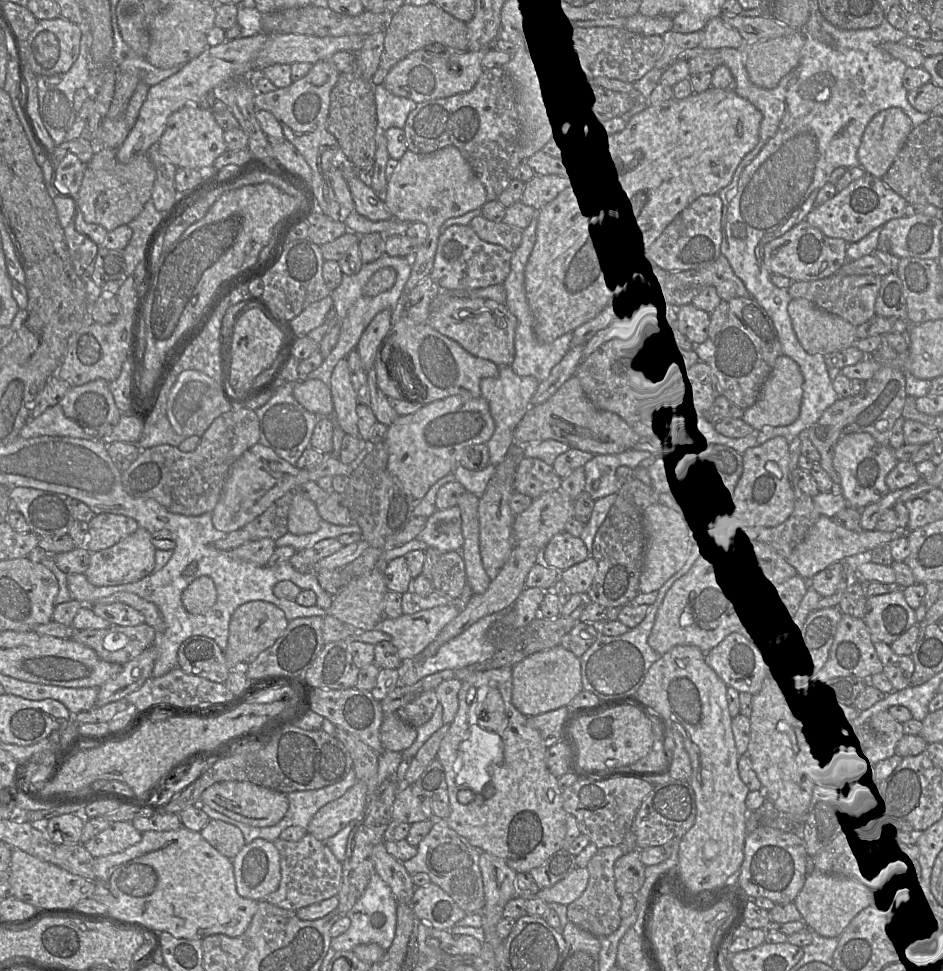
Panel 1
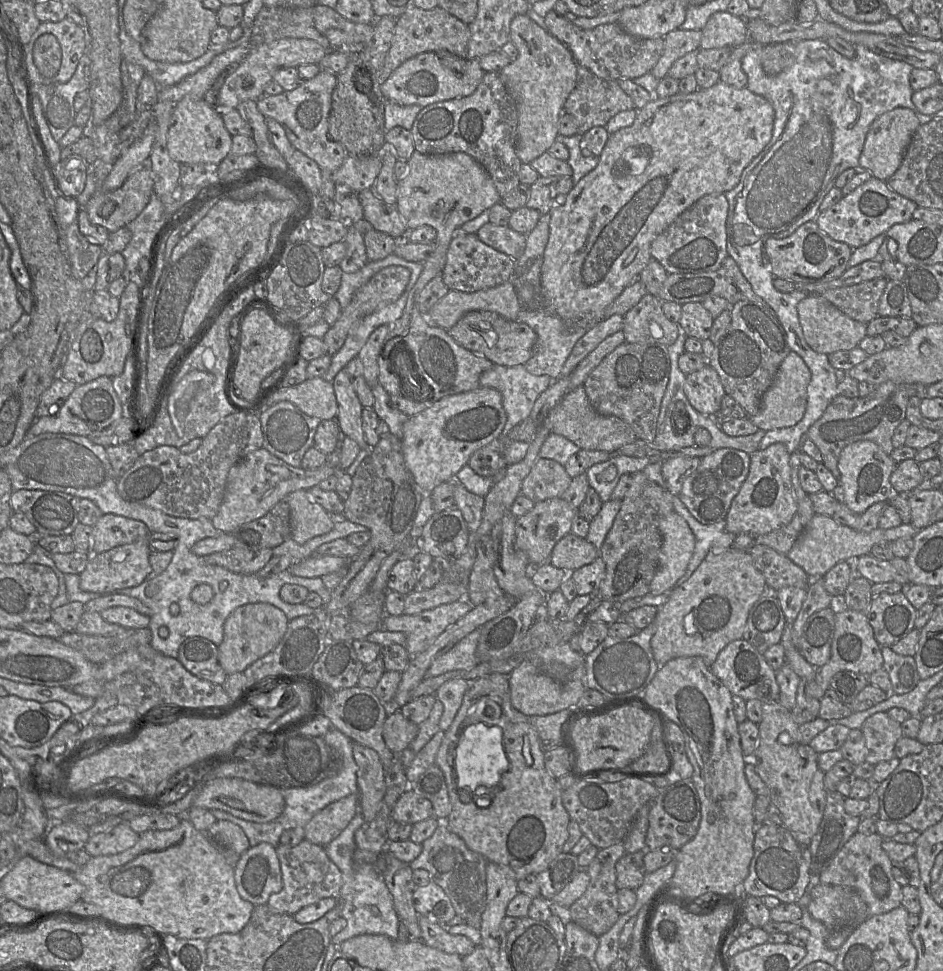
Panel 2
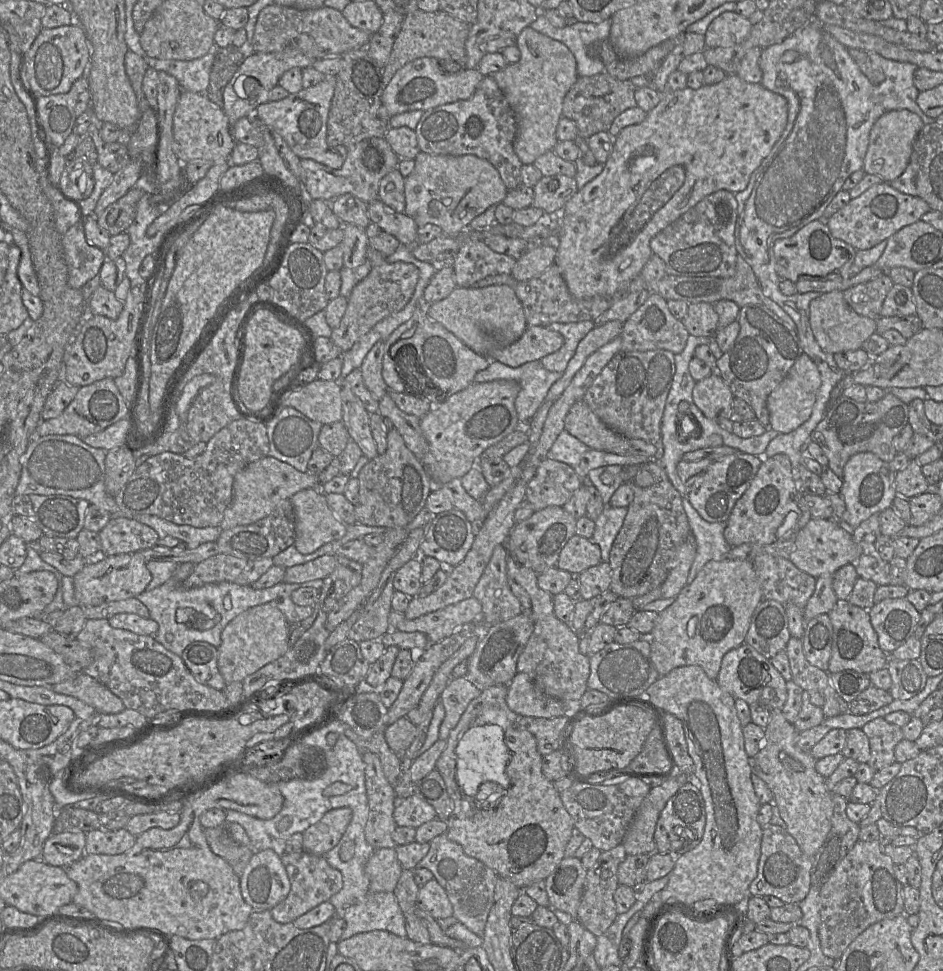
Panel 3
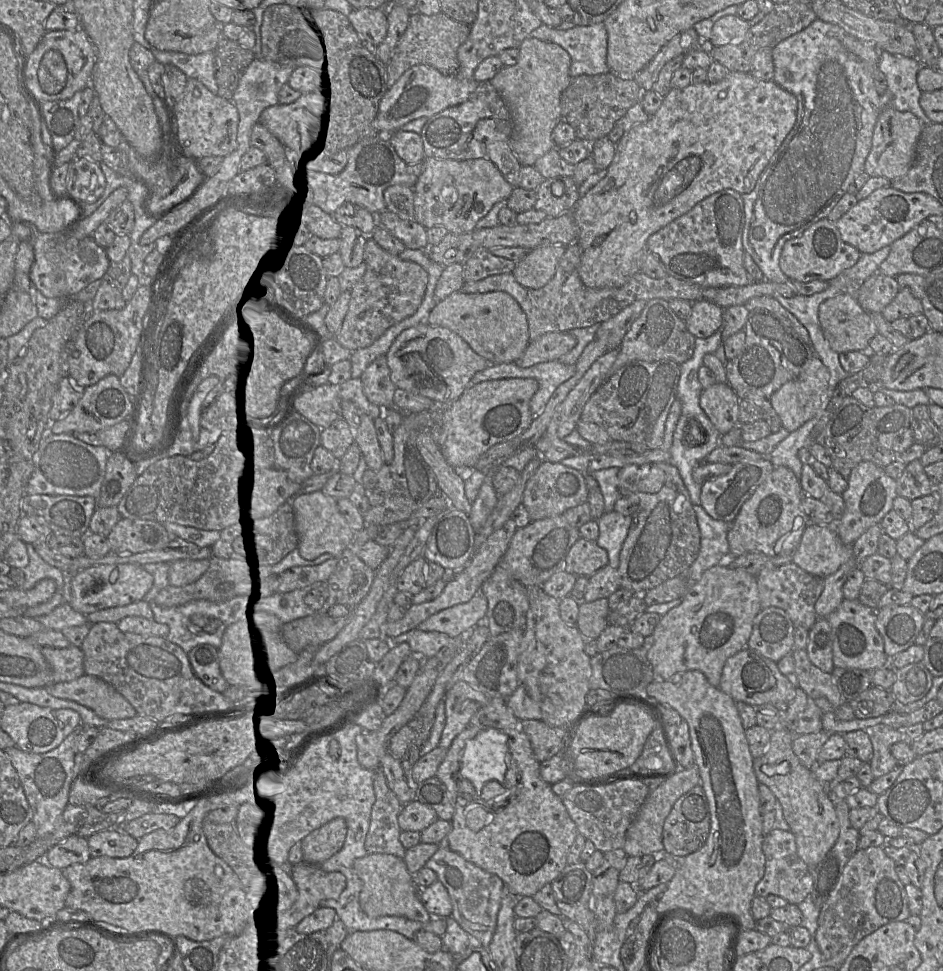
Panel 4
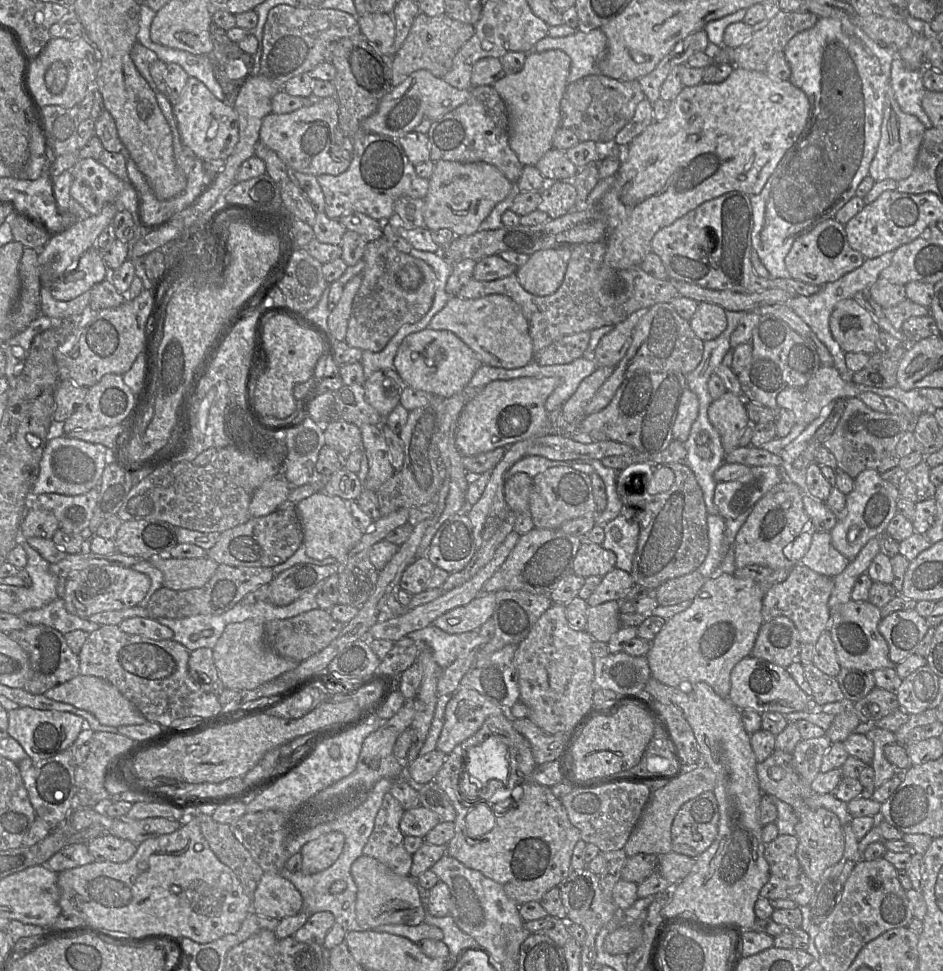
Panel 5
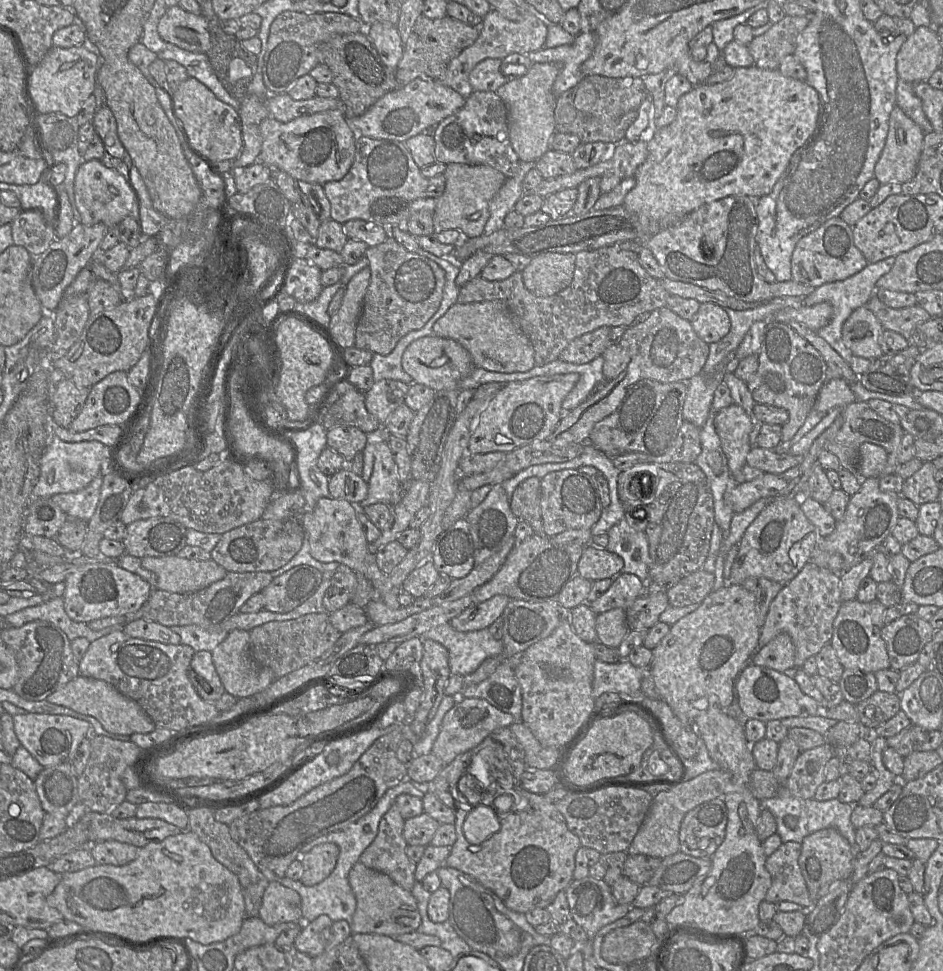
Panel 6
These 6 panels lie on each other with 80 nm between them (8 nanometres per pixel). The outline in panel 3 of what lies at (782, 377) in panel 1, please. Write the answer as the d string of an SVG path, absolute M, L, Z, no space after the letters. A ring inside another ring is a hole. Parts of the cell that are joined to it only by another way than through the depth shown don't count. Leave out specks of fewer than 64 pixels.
M805 353L799 356L786 377L767 399L770 415L770 429L779 433L790 433L811 416L816 395L821 385L821 375L817 365Z

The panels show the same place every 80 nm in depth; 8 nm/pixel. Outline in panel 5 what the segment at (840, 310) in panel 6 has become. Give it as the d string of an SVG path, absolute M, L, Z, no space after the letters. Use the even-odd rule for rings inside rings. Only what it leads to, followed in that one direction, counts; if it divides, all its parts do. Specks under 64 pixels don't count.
M886 252L879 257L865 259L858 268L848 272L836 281L821 286L817 293L811 296L793 296L784 303L811 328L818 339L827 347L834 359L833 367L835 367L844 377L850 377L851 373L845 362L846 352L842 350L838 342L832 336L829 324L831 313L839 301L854 298L854 295L859 291L869 290L869 288L878 280L881 271L890 265L892 257L893 252Z

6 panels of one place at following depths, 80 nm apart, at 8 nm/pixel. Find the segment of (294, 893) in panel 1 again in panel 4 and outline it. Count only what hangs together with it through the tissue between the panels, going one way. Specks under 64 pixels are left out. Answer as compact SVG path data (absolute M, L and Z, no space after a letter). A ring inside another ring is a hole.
M308 863L293 865L293 880L296 887L296 901L294 904L277 914L267 914L273 916L273 921L284 929L295 929L296 926L308 915L312 914L321 902L327 899L336 899L346 887L346 878L341 872L325 872L318 865Z

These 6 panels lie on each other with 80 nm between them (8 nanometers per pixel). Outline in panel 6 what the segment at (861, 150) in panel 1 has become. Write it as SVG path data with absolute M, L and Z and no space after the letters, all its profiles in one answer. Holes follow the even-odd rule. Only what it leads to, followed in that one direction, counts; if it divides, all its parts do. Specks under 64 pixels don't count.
M896 105L890 113L884 148L874 169L881 184L903 184L913 179L920 159L924 133Z

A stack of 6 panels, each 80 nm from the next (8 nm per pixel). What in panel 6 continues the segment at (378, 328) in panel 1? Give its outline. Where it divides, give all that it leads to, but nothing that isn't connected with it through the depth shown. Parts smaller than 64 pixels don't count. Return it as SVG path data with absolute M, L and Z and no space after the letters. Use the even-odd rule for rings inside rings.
M398 380L375 381L365 392L366 408L384 425L398 406L404 403L408 389L408 384Z

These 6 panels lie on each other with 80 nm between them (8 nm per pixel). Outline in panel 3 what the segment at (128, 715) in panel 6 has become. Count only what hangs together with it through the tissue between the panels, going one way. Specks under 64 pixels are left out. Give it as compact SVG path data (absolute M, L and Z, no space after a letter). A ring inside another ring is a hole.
M84 672L75 674L73 677L71 677L65 681L62 681L60 683L54 684L53 686L46 686L46 687L51 687L51 689L57 693L70 695L70 696L73 696L73 697L76 697L76 698L82 700L83 702L92 706L98 714L115 714L115 713L119 713L119 712L123 711L126 708L124 703L118 696L116 696L114 693L112 693L101 682L99 682L98 680L85 674Z

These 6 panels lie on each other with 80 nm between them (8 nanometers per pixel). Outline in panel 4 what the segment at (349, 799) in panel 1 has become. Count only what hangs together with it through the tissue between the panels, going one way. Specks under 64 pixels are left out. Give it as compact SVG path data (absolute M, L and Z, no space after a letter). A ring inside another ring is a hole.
M342 817L315 829L301 841L303 861L320 866L342 849L346 834L347 824Z

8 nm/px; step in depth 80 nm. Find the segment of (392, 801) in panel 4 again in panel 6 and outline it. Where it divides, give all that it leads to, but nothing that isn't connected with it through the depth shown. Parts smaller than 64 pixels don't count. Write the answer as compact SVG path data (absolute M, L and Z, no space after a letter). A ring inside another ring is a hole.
M394 803L385 813L379 823L378 833L372 843L361 854L359 861L366 867L384 873L402 888L411 891L416 879L416 864L406 854L406 842L403 836L405 819Z

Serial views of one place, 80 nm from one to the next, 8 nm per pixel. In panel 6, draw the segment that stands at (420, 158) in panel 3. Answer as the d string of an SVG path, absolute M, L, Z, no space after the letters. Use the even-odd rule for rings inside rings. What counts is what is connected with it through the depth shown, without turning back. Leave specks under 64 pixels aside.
M449 163L443 172L445 190L437 199L432 213L436 230L456 229L469 238L484 234L490 215L490 203L507 179L501 172L488 165Z

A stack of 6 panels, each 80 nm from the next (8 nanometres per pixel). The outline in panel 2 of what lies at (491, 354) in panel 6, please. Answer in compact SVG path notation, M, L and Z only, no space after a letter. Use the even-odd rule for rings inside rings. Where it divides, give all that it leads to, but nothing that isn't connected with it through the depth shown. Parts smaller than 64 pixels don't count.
M511 281L475 292L450 290L429 310L428 320L449 330L470 311L492 311L515 321L521 310L515 287Z

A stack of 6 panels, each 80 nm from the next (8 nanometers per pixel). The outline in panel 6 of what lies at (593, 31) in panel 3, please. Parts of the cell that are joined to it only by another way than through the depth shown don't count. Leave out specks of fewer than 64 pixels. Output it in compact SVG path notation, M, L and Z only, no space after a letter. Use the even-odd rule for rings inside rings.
M595 31L580 32L571 44L554 48L544 47L527 55L533 63L557 63L560 66L553 84L553 93L558 98L585 77L581 66L592 55L595 45Z

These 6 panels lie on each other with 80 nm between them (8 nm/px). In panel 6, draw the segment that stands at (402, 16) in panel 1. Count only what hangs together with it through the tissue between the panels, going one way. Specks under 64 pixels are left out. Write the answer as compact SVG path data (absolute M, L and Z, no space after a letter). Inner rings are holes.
M421 15L404 43L403 55L395 70L397 86L403 87L416 78L438 80L451 60L472 45L478 36L478 27L467 25L448 15L436 19Z

